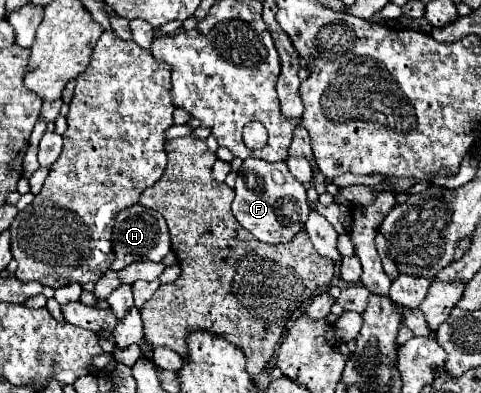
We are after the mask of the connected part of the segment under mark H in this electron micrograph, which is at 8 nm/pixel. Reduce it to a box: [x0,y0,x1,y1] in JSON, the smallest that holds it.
[112,205,170,271]

